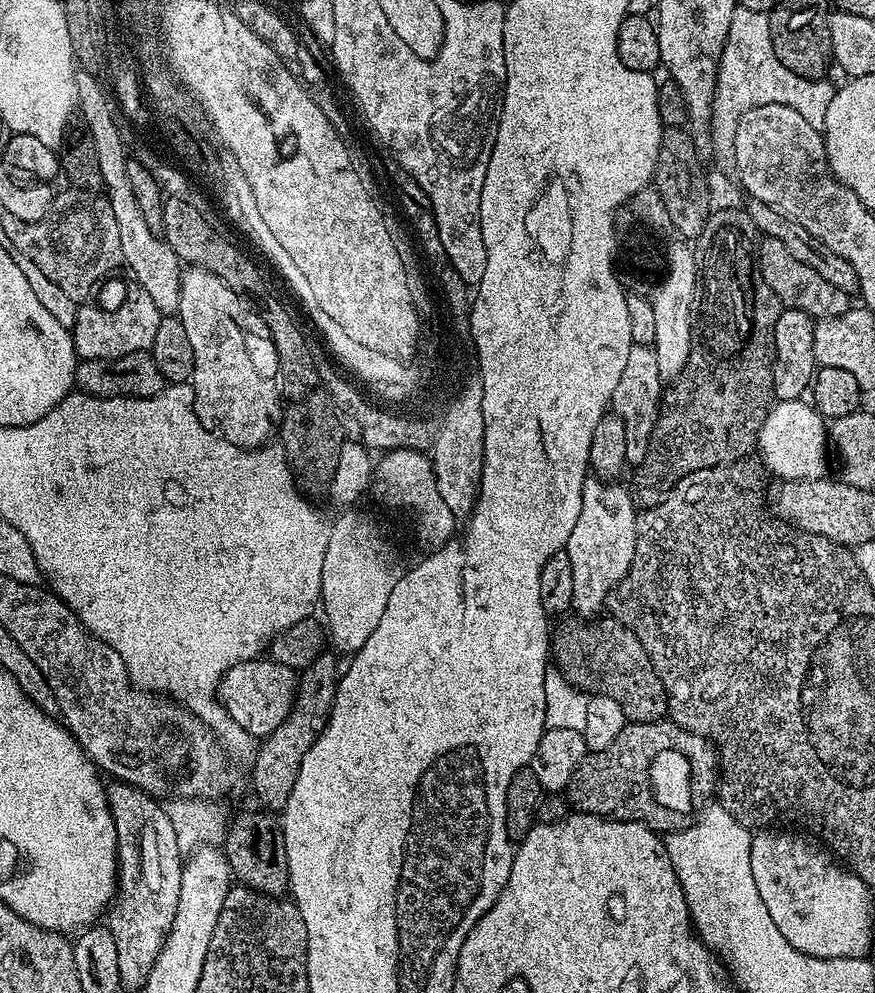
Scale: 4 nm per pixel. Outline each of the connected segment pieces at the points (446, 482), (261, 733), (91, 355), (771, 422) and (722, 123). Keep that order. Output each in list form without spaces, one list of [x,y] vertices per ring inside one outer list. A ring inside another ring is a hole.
[[[465,387],[460,398],[454,398],[447,423],[444,423],[440,440],[434,438],[430,455],[434,474],[440,481],[440,493],[450,506],[453,516],[464,518],[473,511],[476,497],[480,491],[480,475],[484,465],[484,419],[480,409],[479,387]]]
[[[260,656],[231,667],[220,682],[218,695],[228,716],[243,731],[249,731],[256,738],[263,738],[276,730],[289,716],[295,704],[297,683],[298,674],[294,668]]]
[[[133,286],[113,312],[95,308],[92,302],[85,303],[77,307],[76,321],[70,325],[77,357],[80,360],[113,360],[151,349],[161,315],[158,306],[154,306],[154,298],[139,286]]]
[[[805,399],[774,403],[758,432],[757,451],[765,466],[783,480],[818,480],[826,475],[828,424],[825,417]]]
[[[737,6],[730,18],[730,30],[720,55],[720,64],[716,67],[716,89],[712,99],[712,119],[710,121],[710,129],[712,128],[711,147],[714,152],[728,152],[728,136],[734,136],[738,130],[741,116],[747,114],[752,108],[776,104],[776,92],[790,90],[790,84],[805,84],[807,81],[808,78],[786,70],[786,66],[782,66],[782,62],[778,62],[770,38],[767,15]]]

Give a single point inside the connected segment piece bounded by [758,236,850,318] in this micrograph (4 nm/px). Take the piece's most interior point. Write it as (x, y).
(797, 285)

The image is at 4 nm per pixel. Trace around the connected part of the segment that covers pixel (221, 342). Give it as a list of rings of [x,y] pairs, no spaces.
[[[189,267],[180,278],[180,311],[178,313],[186,334],[190,334],[190,346],[194,350],[194,370],[191,385],[194,390],[193,406],[202,426],[215,430],[231,444],[242,448],[257,449],[273,439],[272,426],[276,421],[276,394],[278,383],[278,358],[274,342],[263,331],[255,332],[236,320],[253,320],[257,309],[239,292],[226,286],[218,274],[207,272],[205,268]]]

